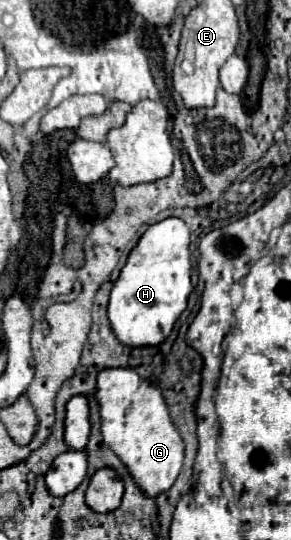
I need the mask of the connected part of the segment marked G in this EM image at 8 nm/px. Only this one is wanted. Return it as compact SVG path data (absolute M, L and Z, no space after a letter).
M109 367L97 373L95 399L99 403L101 435L105 445L125 463L127 471L147 497L171 489L183 465L183 439L175 429L159 387L125 367Z

